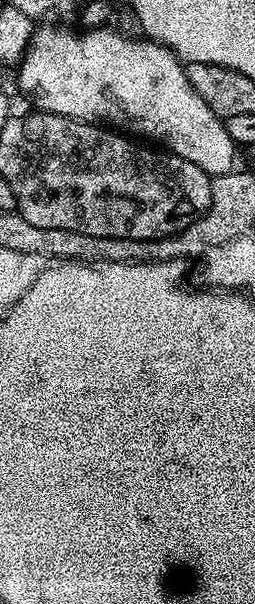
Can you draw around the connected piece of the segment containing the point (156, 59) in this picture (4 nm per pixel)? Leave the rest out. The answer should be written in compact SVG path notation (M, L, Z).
M56 23L41 25L33 32L18 65L19 92L32 97L37 110L129 129L124 131L157 141L152 143L164 145L160 147L194 163L194 167L202 167L211 178L233 171L238 146L230 139L222 118L214 115L206 107L206 99L190 87L184 65L167 45L127 37L113 27L88 27L80 31L84 33L75 33L59 29Z

